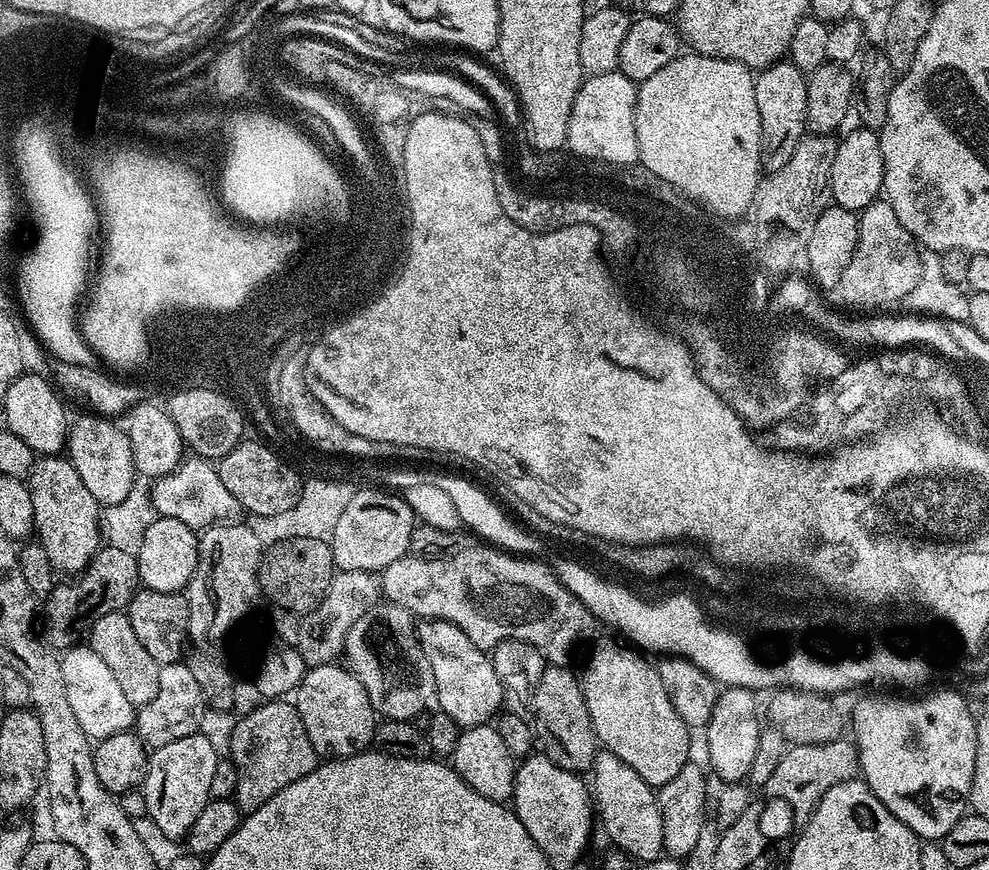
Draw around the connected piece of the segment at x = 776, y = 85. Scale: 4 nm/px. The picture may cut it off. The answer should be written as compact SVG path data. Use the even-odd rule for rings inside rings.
M777 62L755 73L754 102L758 102L760 119L760 159L763 167L775 170L783 166L794 154L798 142L806 134L806 86L805 73L790 62Z

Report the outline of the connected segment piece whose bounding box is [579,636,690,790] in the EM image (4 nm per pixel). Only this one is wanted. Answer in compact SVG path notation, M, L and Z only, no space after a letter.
M608 636L602 637L593 646L592 657L584 672L579 673L580 689L586 698L586 710L590 710L590 722L596 731L597 741L607 751L622 758L622 762L626 762L630 770L637 772L638 778L659 790L663 784L670 782L670 778L674 778L674 774L678 774L678 770L682 770L684 764L689 763L690 729L682 722L682 718L678 718L678 710L674 710L670 698L666 698L666 690L662 686L662 678L658 678L655 663L651 659L643 660L644 656L635 647L626 647L628 648L623 648L618 641L611 640Z

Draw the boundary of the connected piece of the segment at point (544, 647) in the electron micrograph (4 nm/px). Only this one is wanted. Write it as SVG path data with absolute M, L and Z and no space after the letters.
M480 542L473 548L465 546L454 559L442 562L406 555L385 568L379 581L383 595L391 603L402 605L413 617L450 622L474 646L485 650L503 640L525 640L544 655L548 664L567 665L572 647L598 627L595 616L559 581L547 563L517 558Z

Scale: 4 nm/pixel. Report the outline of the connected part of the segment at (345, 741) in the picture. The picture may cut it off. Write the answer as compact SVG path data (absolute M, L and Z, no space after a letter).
M339 663L320 665L305 671L296 687L294 703L306 726L310 746L314 746L317 757L343 758L356 756L371 745L378 717L362 682L347 667Z

